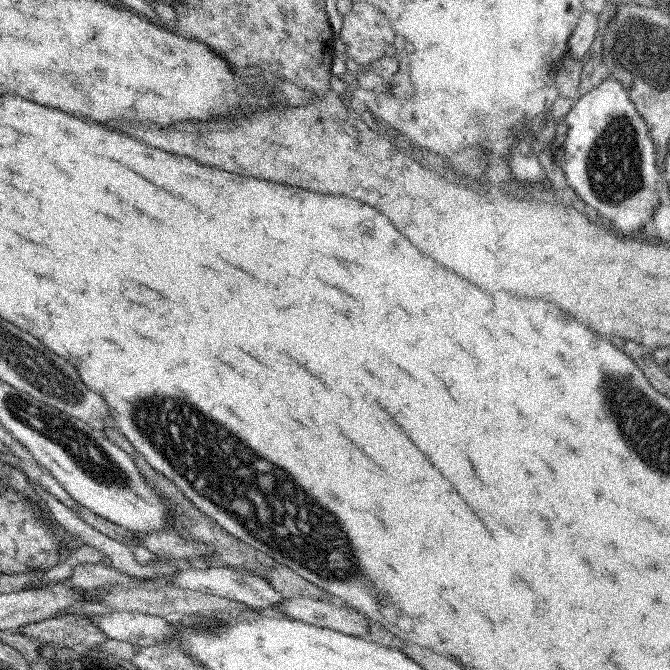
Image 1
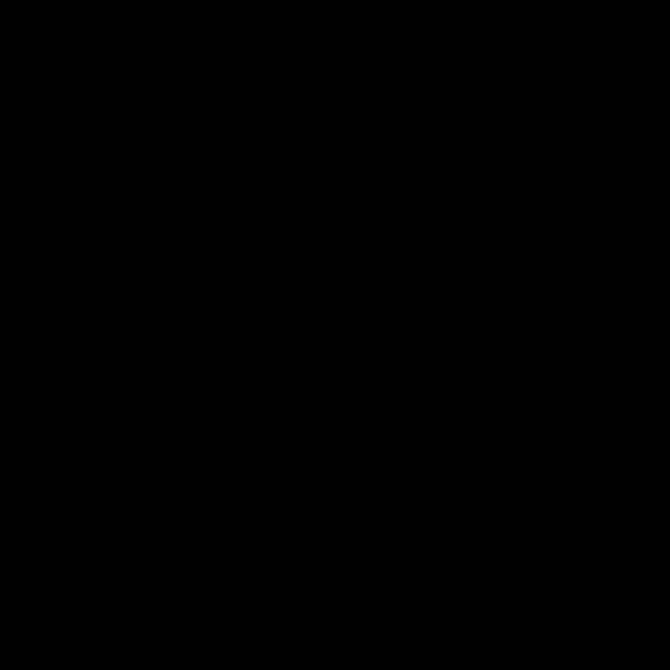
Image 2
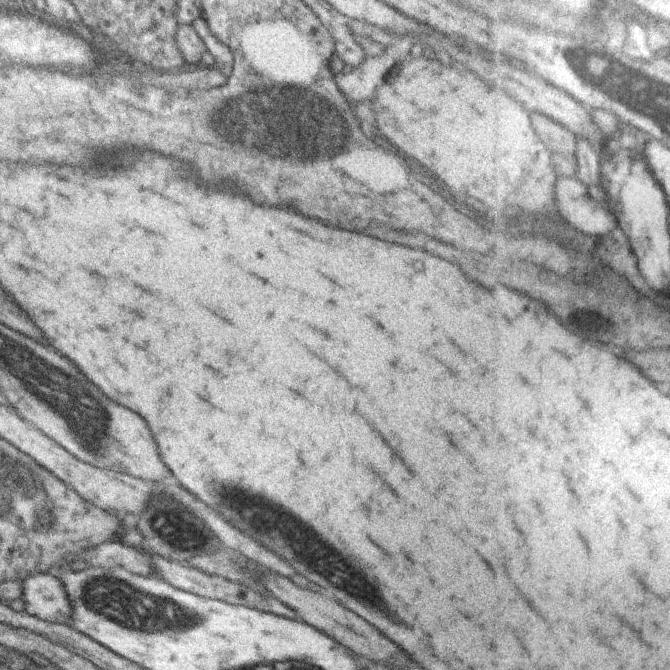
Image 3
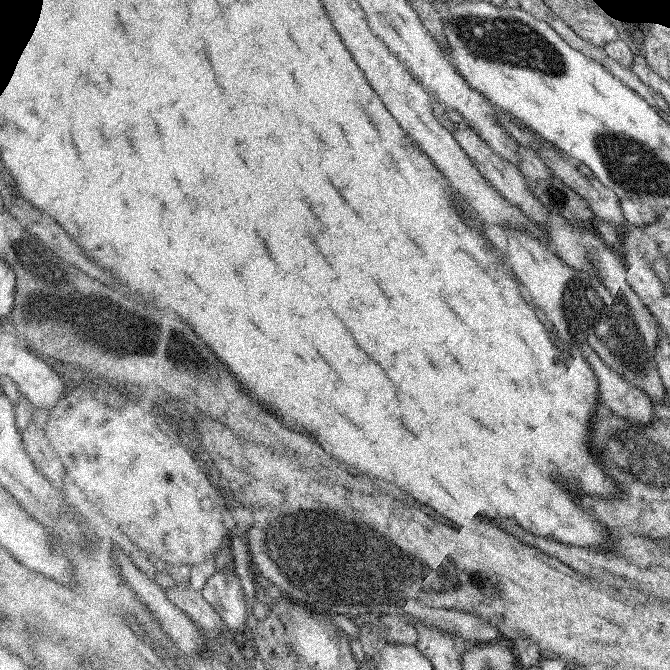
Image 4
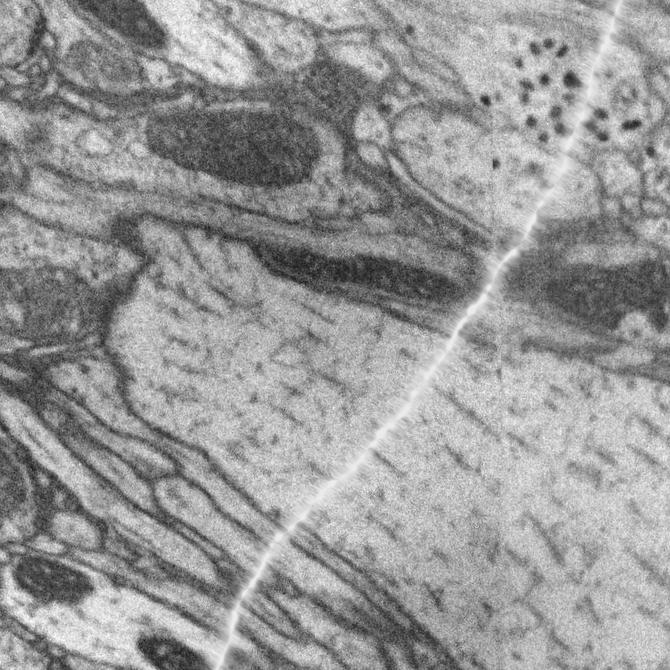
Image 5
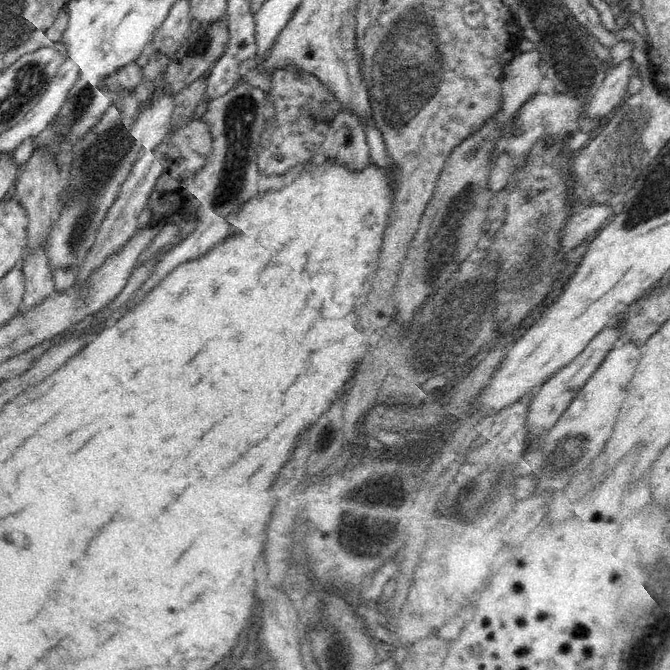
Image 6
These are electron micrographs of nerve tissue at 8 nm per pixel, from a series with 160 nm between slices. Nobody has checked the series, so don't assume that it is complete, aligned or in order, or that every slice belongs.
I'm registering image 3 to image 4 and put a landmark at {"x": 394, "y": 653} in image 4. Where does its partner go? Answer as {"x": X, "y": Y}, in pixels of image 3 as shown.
{"x": 195, "y": 35}

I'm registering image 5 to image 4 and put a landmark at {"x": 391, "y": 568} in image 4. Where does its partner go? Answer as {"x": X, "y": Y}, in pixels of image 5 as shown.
{"x": 210, "y": 143}

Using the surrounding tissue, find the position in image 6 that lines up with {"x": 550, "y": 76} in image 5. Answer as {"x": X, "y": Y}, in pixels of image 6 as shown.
{"x": 568, "y": 603}

